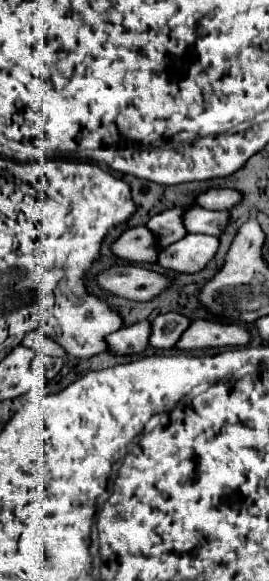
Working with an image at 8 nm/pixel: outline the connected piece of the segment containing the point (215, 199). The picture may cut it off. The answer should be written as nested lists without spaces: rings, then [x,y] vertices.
[[[211,188],[197,196],[195,204],[211,210],[231,210],[237,204],[241,204],[243,194],[239,190],[223,190],[223,188]]]

